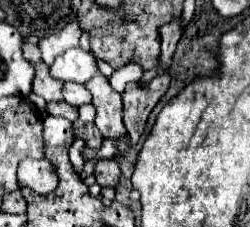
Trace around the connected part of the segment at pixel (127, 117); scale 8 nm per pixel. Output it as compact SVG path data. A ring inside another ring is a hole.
M164 72L146 84L142 84L142 82L132 84L124 90L124 94L122 94L124 126L126 126L130 144L138 142L138 138L144 130L144 124L148 120L148 114L152 112L156 102L164 96L164 92L168 90L168 84L170 84L170 76Z

